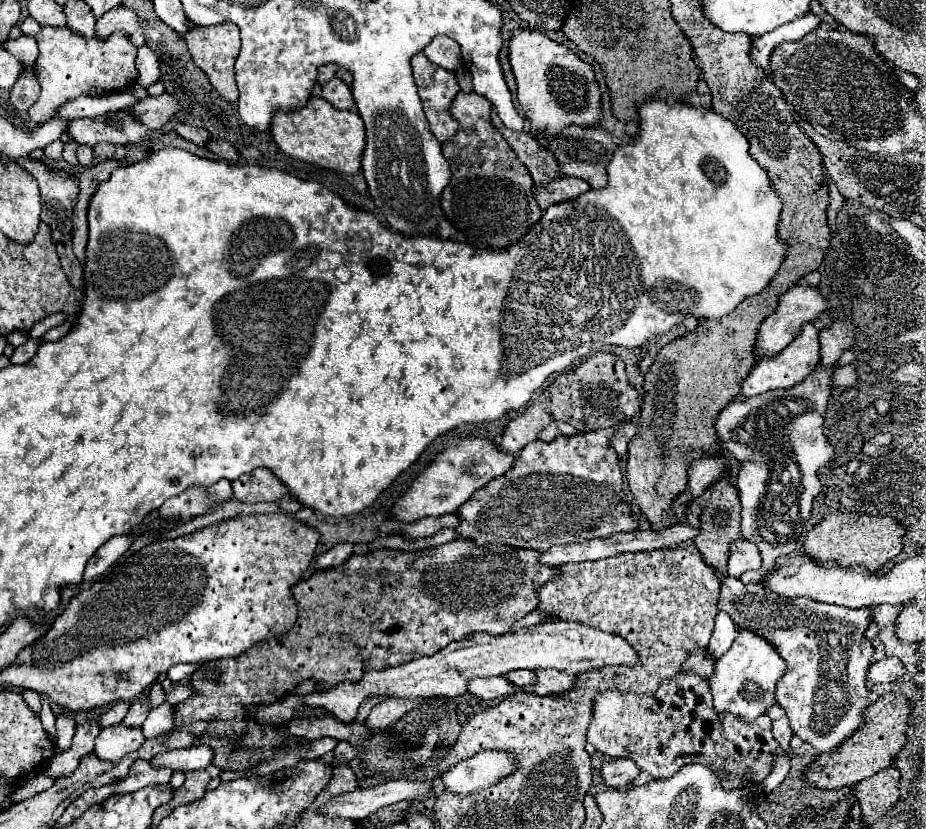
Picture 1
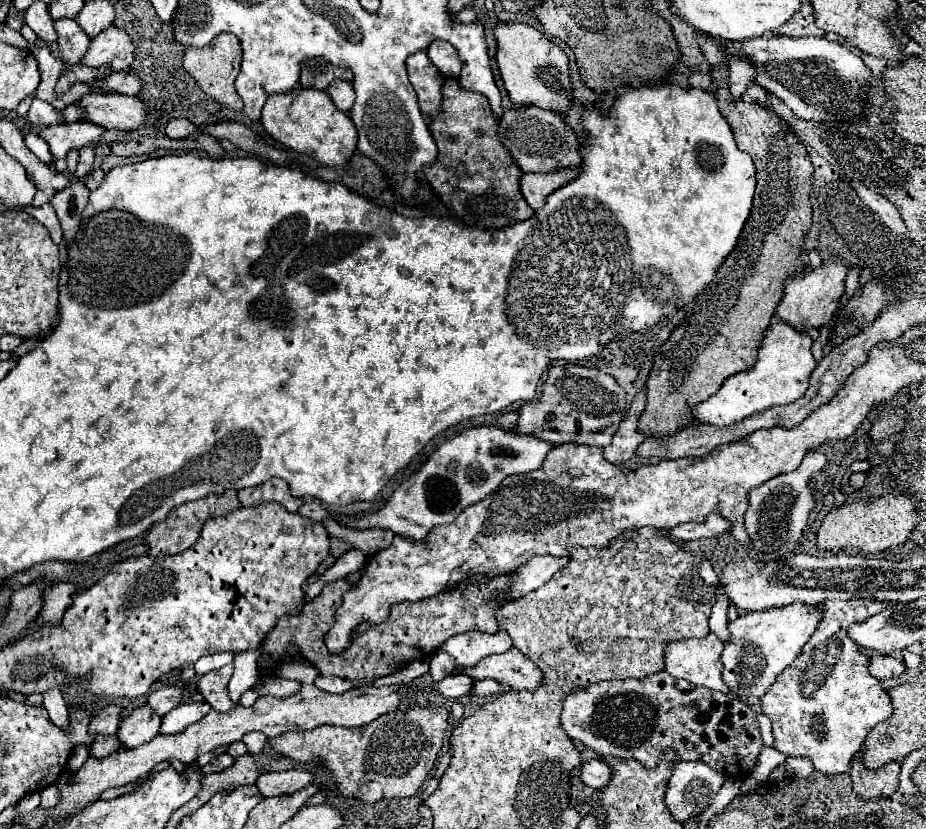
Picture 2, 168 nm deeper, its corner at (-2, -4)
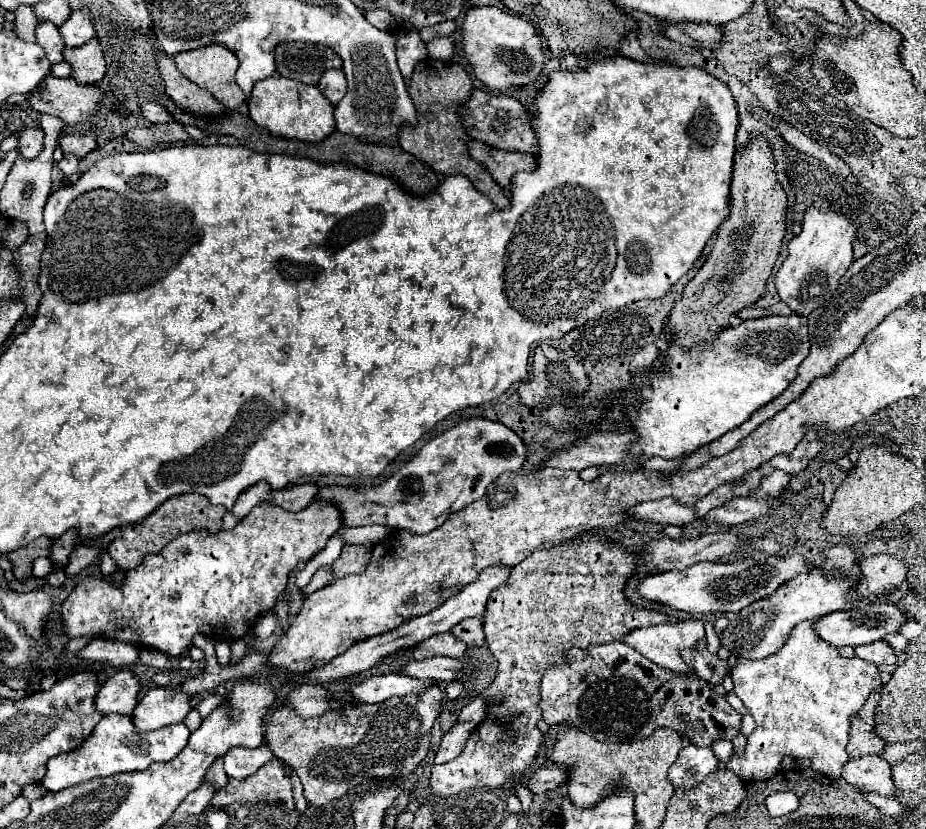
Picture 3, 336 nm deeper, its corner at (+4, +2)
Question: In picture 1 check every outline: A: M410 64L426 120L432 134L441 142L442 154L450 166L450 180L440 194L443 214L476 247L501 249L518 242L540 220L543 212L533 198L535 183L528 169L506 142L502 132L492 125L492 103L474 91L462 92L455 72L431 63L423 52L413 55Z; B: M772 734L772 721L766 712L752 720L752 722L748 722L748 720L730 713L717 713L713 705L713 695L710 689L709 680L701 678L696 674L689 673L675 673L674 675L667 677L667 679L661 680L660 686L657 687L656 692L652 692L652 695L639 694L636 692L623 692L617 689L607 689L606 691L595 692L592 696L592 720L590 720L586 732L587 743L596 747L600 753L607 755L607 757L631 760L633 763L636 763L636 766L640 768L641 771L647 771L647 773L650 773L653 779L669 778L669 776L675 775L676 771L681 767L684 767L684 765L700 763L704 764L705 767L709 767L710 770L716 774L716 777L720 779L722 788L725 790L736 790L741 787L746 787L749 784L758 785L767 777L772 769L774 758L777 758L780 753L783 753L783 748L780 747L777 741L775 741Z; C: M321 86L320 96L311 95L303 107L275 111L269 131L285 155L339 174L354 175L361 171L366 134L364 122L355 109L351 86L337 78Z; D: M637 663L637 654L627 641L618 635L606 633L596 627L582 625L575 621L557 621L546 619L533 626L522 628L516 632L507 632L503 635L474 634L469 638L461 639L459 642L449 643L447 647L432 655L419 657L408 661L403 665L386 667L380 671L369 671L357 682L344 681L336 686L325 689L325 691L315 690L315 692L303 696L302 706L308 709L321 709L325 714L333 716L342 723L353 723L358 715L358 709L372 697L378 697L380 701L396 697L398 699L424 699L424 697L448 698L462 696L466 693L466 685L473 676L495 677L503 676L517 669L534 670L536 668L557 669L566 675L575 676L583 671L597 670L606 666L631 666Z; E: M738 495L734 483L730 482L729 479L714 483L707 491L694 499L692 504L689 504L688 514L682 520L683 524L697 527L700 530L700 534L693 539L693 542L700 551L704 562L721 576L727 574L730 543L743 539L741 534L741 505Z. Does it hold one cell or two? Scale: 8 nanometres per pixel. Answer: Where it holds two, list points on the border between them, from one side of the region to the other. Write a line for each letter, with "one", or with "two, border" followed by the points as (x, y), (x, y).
A: two, border (460, 90), (448, 108), (457, 122), (457, 128), (441, 143)
B: one
C: two, border (320, 96), (338, 108), (354, 109)
D: one
E: one

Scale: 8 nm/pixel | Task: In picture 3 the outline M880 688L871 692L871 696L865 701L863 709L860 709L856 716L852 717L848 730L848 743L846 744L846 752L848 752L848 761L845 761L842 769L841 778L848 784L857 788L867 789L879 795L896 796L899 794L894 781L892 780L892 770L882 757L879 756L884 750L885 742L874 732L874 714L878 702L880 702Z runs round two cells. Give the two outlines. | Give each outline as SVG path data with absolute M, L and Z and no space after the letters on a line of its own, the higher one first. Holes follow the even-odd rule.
M880 688L871 692L865 701L863 709L852 717L848 730L846 752L849 758L863 757L863 755L879 755L884 750L885 742L874 732L874 714L880 702Z
M879 755L848 758L843 765L841 778L854 787L867 789L879 795L899 794L892 780L890 764Z

